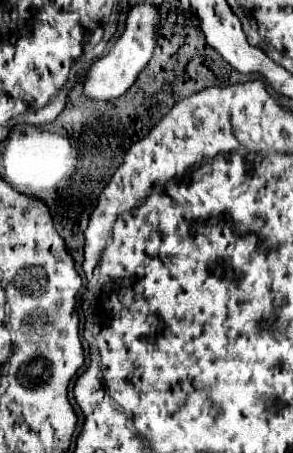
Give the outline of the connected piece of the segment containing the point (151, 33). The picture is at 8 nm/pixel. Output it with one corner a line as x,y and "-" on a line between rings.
152,3
134,5
126,15
124,33
112,43
110,51
100,57
92,67
84,83
84,95
90,99
114,99
126,93
126,89
136,81
138,73
150,63
156,47
158,47
158,31
160,31
160,11

